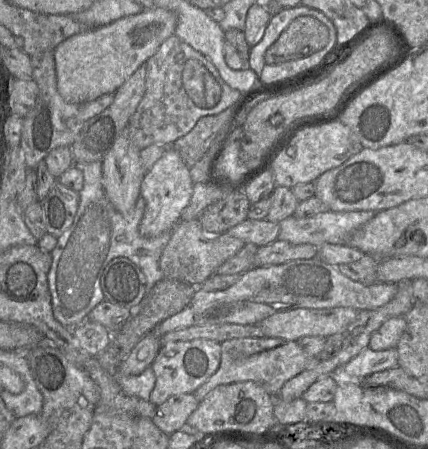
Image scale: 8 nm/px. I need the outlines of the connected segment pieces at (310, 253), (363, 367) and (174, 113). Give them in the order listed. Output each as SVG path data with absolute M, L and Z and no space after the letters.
M275 240L269 245L259 247L255 255L254 267L269 267L314 257L317 257L317 248L313 245Z
M367 347L341 368L339 377L351 381L362 381L373 373L396 366L398 366L396 348L374 351Z
M176 35L168 37L145 63L145 93L129 121L130 138L142 150L152 144L171 146L198 120L238 104L244 93L231 88L213 63Z

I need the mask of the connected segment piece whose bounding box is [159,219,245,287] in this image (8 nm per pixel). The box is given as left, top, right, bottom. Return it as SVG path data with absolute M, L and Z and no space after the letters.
M199 219L179 221L171 231L171 238L162 252L159 267L164 279L177 280L199 287L225 261L236 255L245 245L241 239L227 233L210 235L204 231Z

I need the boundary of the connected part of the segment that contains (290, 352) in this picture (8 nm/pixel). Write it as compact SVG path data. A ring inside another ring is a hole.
M235 338L221 345L220 364L217 371L193 395L200 402L219 385L252 381L277 397L283 385L291 378L317 365L317 357L306 355L296 341L277 338Z

